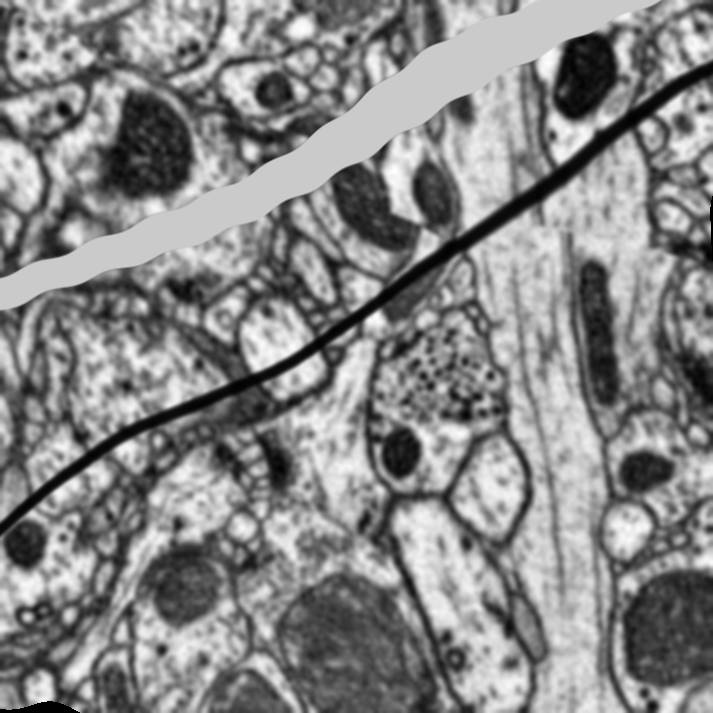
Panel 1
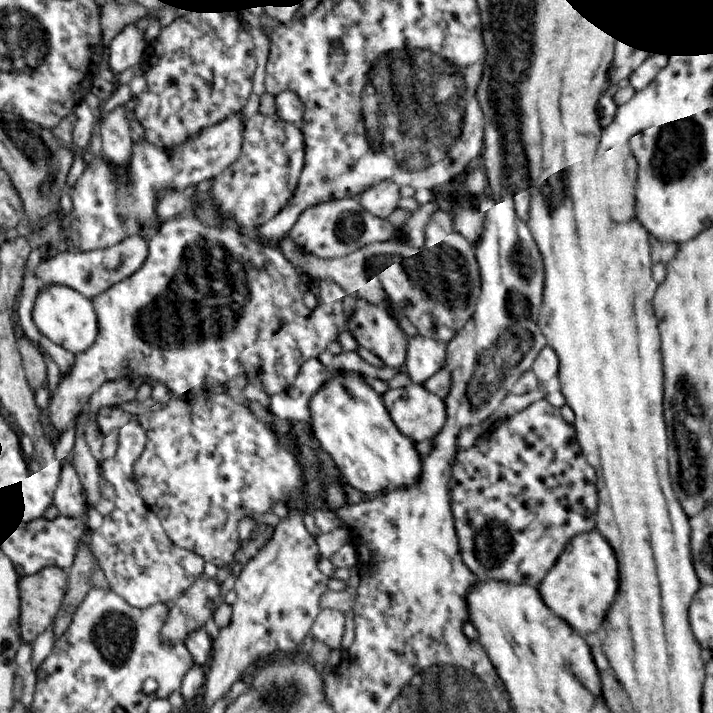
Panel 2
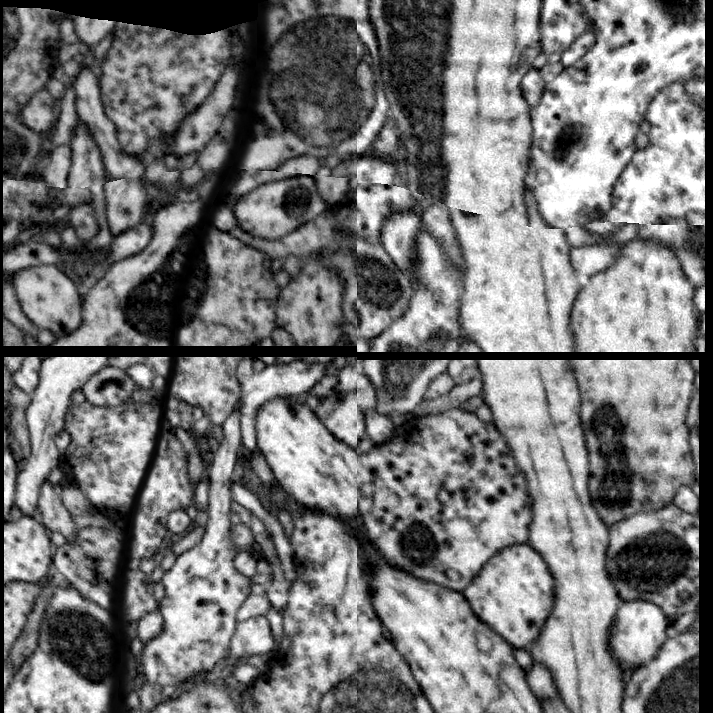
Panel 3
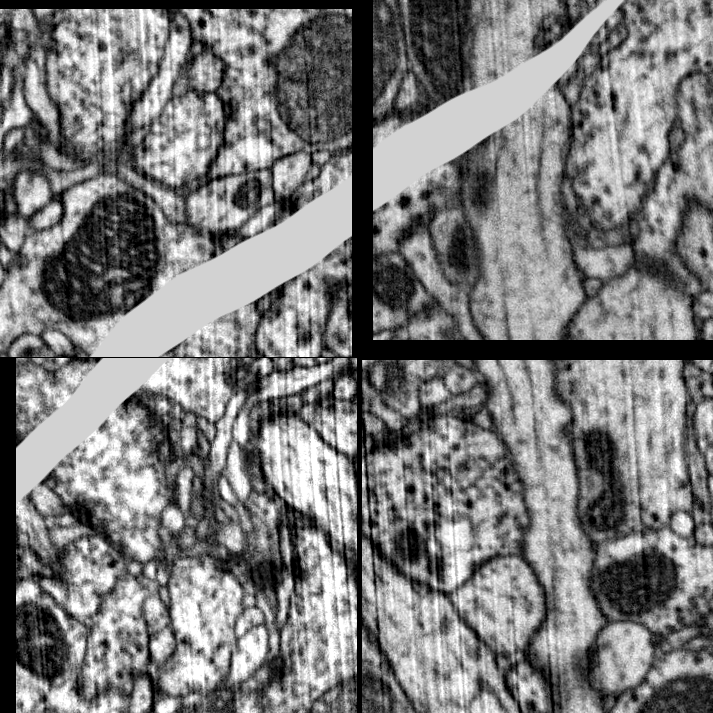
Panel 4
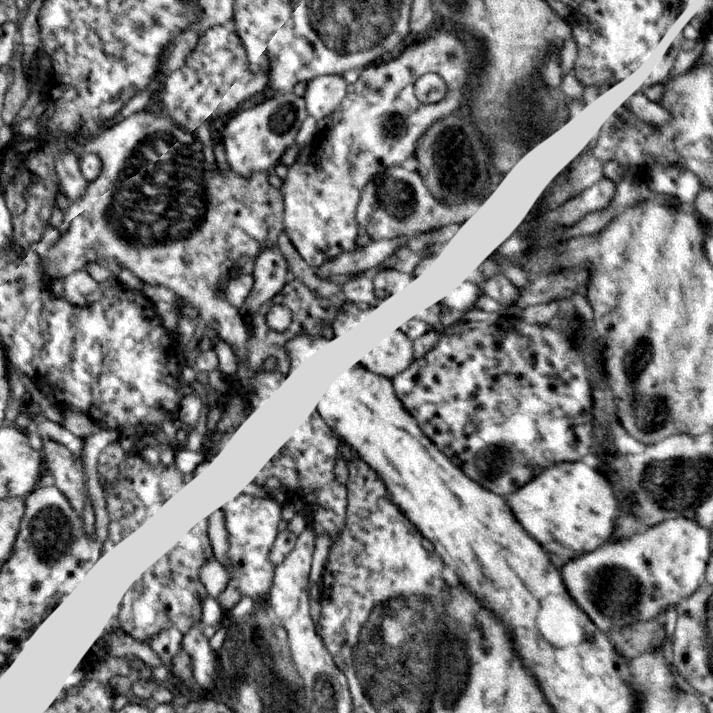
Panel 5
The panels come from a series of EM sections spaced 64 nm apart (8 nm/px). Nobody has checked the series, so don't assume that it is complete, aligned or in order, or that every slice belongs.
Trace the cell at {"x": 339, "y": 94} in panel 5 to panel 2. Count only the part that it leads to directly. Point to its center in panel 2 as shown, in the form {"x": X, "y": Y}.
{"x": 382, "y": 201}

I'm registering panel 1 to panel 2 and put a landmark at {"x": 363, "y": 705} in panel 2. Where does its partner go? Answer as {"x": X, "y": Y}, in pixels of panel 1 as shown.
{"x": 266, "y": 600}

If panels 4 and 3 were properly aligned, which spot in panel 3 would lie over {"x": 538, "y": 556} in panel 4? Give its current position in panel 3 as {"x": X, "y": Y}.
{"x": 549, "y": 545}

